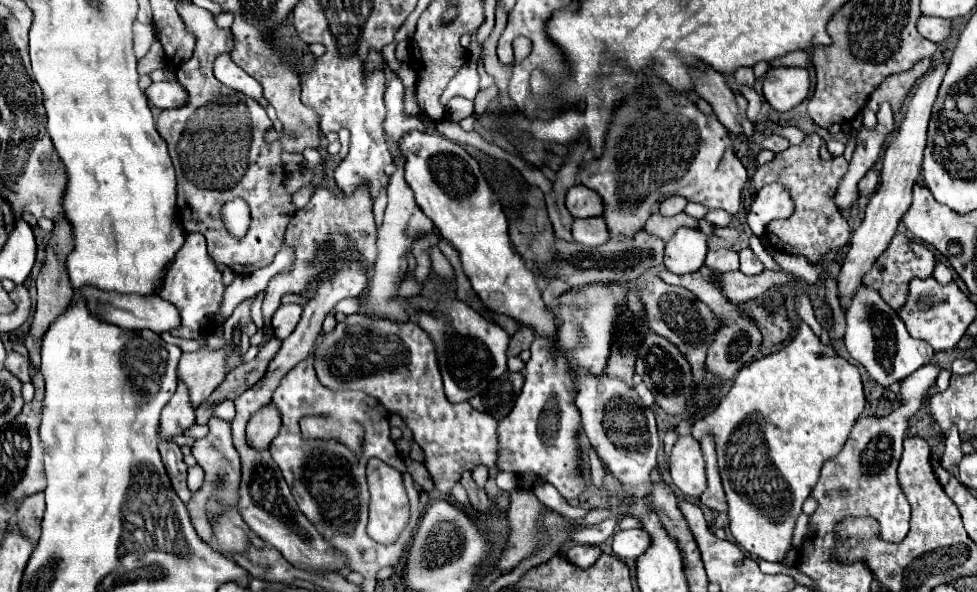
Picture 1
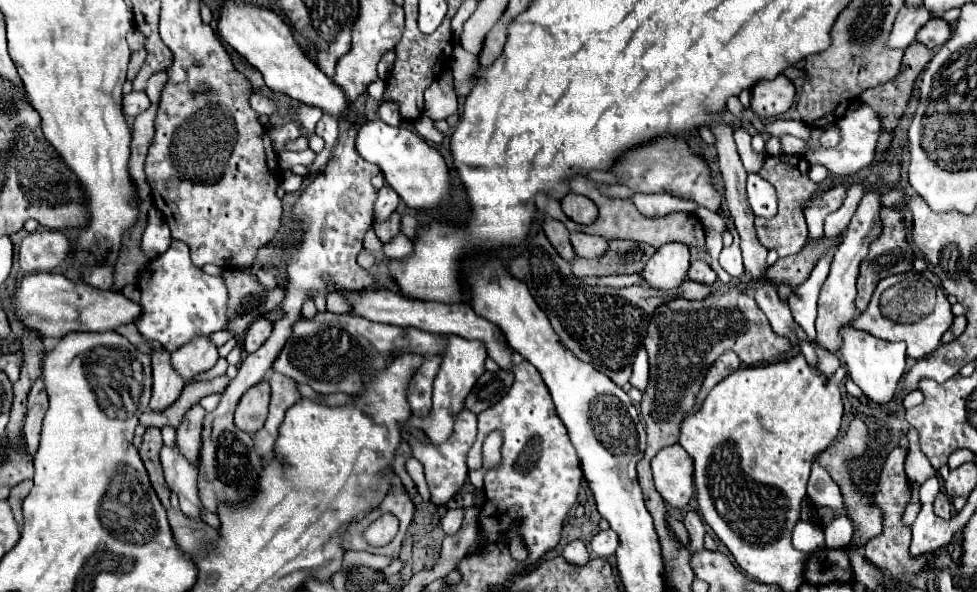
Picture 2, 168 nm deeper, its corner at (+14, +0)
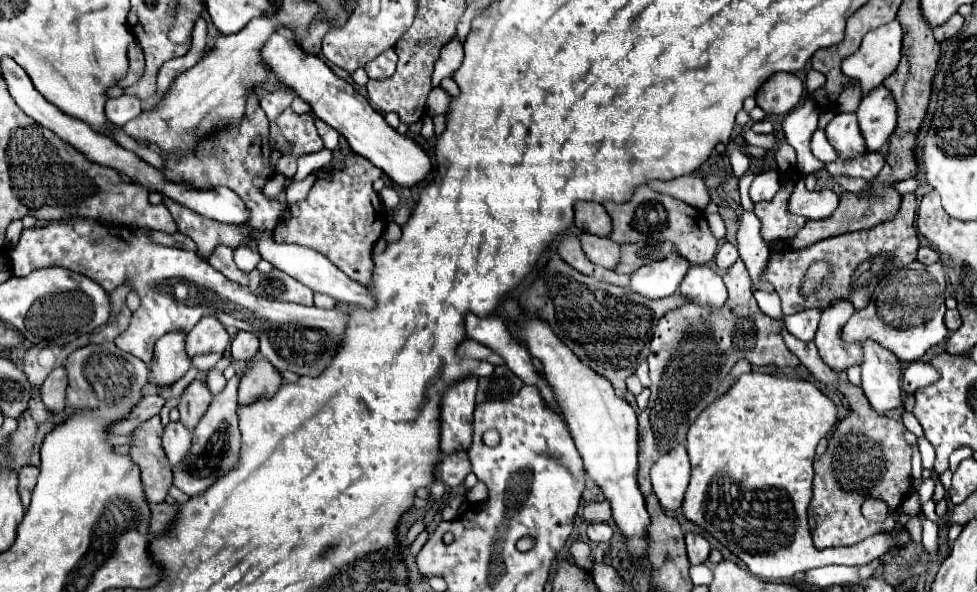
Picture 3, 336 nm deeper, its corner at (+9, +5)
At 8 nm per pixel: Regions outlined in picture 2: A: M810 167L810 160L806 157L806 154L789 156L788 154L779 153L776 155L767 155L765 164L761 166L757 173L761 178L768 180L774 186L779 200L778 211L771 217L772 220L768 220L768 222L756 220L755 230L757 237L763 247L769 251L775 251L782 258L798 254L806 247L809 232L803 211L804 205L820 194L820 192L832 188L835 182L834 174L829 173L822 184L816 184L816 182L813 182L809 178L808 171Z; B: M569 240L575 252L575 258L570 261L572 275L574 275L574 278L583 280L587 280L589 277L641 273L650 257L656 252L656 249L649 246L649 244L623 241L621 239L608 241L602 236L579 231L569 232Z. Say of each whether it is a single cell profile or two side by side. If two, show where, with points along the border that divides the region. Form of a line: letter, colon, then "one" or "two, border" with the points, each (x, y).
A: one
B: two, border (609, 241), (606, 249), (598, 257), (586, 258), (575, 255)

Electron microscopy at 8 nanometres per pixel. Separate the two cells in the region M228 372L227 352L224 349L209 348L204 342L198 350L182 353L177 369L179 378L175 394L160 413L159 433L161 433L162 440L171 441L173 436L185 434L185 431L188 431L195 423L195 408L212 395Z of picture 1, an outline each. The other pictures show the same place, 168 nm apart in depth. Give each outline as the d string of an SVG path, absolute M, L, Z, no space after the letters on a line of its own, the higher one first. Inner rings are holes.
M205 342L196 351L182 353L177 369L179 378L188 386L190 400L194 408L200 406L204 400L212 395L215 388L226 378L228 372L226 350L209 348Z
M178 378L175 394L168 401L159 419L162 440L171 441L173 436L185 434L195 423L195 408L192 406L188 386Z

